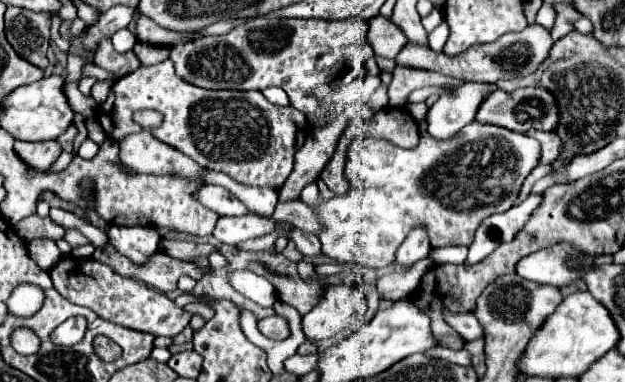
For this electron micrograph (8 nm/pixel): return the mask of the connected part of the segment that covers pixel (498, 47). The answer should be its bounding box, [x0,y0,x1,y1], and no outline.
[395,24,553,84]

